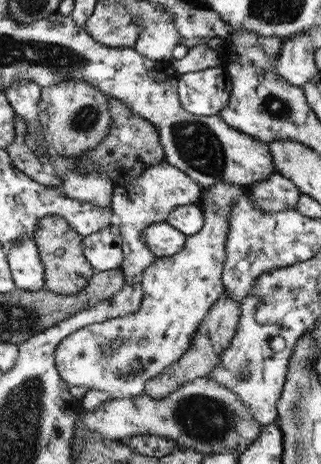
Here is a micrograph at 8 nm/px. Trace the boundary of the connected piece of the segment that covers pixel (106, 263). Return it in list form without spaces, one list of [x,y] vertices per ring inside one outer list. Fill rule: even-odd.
[[[117,220],[103,230],[83,236],[83,251],[95,271],[121,269],[124,256],[122,243],[124,235]]]

